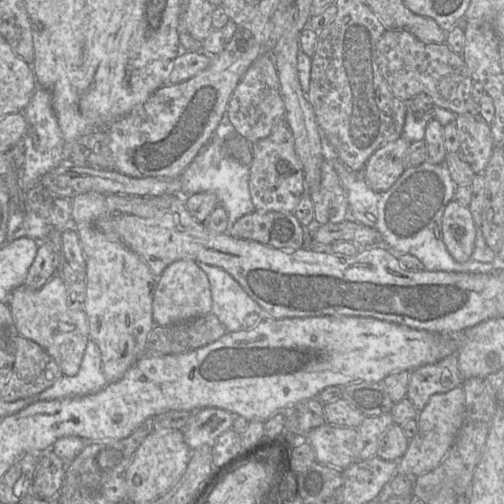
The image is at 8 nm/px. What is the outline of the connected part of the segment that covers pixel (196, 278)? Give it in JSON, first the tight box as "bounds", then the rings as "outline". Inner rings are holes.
{"bounds":[152,260,212,326],"outline":[[[177,260],[169,264],[157,280],[152,316],[155,325],[169,326],[209,314],[212,299],[208,278],[192,260]]]}

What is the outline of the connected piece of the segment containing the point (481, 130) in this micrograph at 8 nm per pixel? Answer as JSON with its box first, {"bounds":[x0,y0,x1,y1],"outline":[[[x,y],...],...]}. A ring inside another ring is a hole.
{"bounds":[455,113,494,175],"outline":[[[470,113],[458,114],[455,122],[460,151],[475,175],[481,174],[490,160],[494,147],[490,124],[479,114]]]}

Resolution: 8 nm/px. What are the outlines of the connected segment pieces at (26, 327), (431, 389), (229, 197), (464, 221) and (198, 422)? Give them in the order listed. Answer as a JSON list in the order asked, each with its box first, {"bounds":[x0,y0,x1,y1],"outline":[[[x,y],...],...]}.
[{"bounds":[7,273,90,376],"outline":[[[56,273],[38,290],[25,285],[15,289],[7,304],[19,335],[42,347],[57,363],[63,375],[75,376],[90,339],[89,325],[85,311],[75,309],[68,303],[61,275]]]},{"bounds":[406,352,462,412],"outline":[[[455,352],[434,364],[426,364],[410,371],[406,397],[420,412],[433,394],[449,392],[462,386],[462,383],[458,354]]]},{"bounds":[180,126,255,232],"outline":[[[222,126],[210,142],[200,151],[195,159],[180,174],[180,194],[188,196],[196,193],[213,193],[217,196],[219,205],[227,213],[227,232],[242,216],[255,211],[249,193],[249,166],[245,166],[226,152],[226,136],[233,132],[229,127]]]},{"bounds":[441,199,476,263],"outline":[[[455,199],[450,201],[443,213],[441,230],[450,255],[460,263],[469,261],[475,247],[476,228],[468,207]]]},{"bounds":[183,407,234,450],"outline":[[[215,407],[195,411],[183,427],[186,444],[191,450],[202,445],[214,447],[218,437],[232,428],[234,415]]]}]

